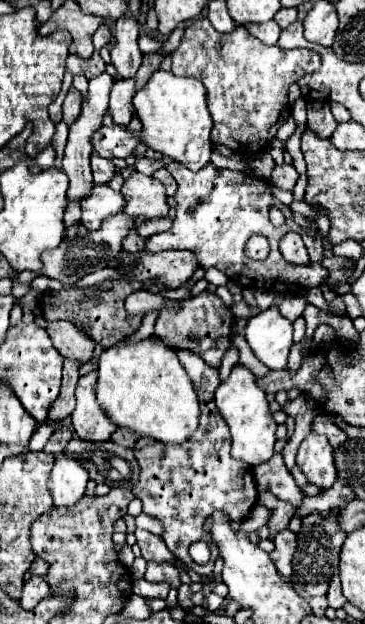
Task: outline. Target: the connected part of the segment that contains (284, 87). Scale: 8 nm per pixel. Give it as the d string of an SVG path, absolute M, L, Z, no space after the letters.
M208 18L188 24L180 46L172 52L172 72L176 76L194 76L206 86L208 110L212 116L212 144L224 144L238 156L252 156L266 148L278 128L290 116L288 86L320 68L320 56L308 48L282 50L278 44L266 46L244 26L230 34L220 34Z

